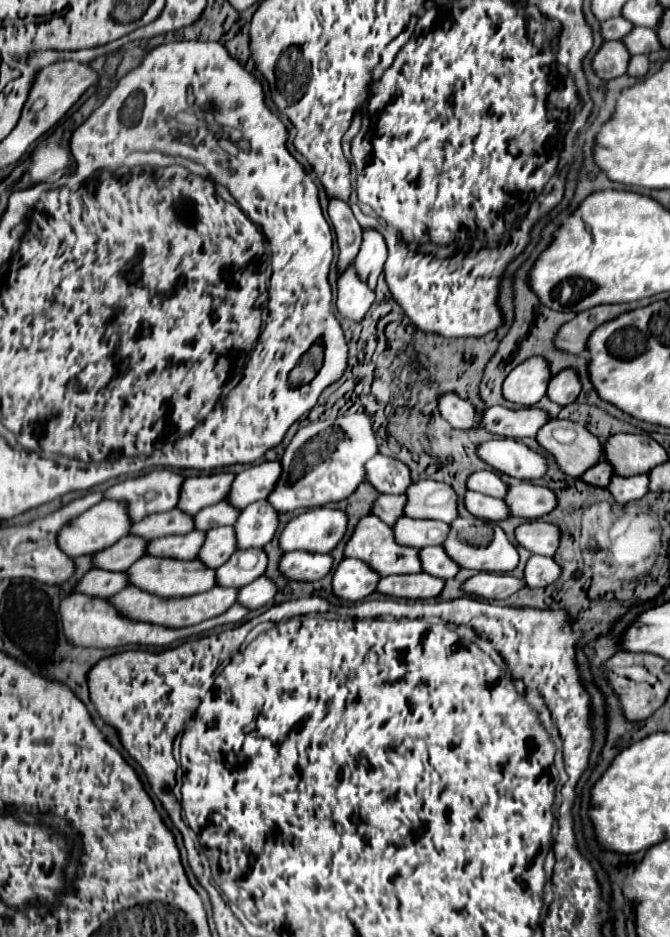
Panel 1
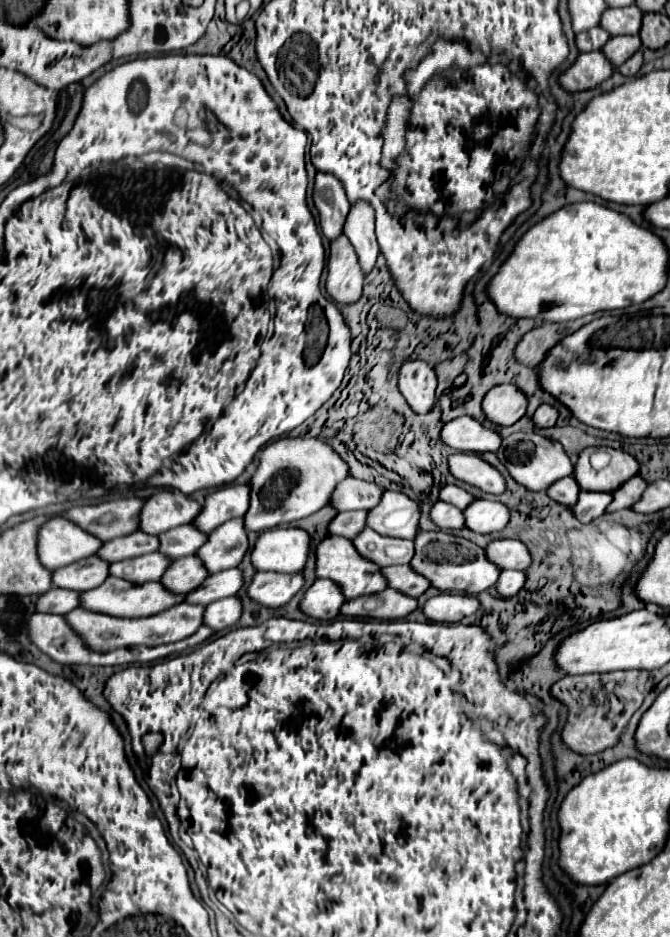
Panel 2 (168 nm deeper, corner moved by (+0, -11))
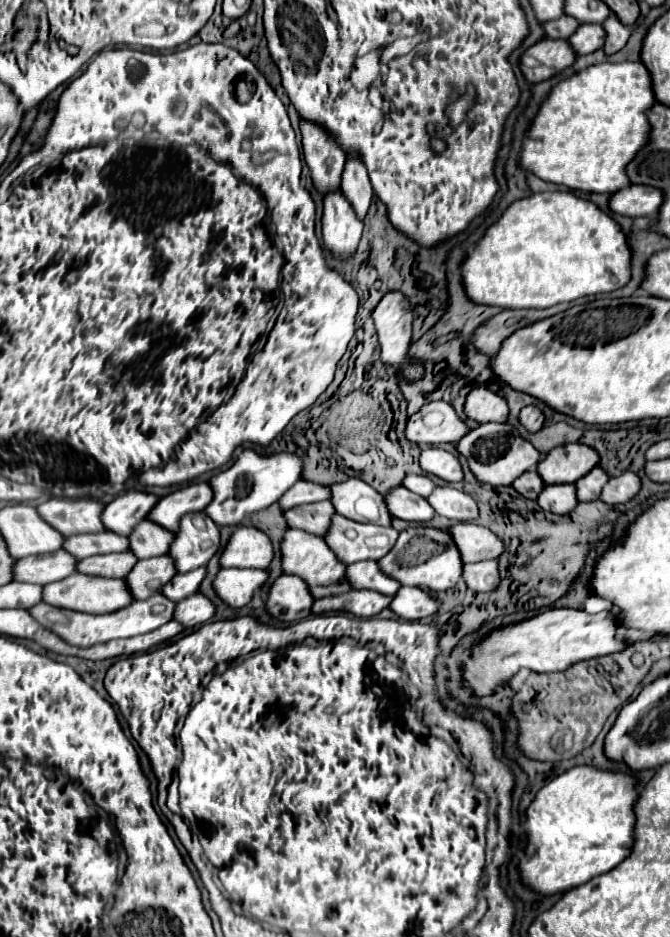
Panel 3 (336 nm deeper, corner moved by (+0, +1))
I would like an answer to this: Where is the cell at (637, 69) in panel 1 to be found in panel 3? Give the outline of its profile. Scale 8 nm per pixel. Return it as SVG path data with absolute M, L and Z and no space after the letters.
M607 17L607 19L601 23L601 27L603 27L603 31L605 31L603 51L605 51L607 55L617 53L619 49L625 47L625 43L627 43L627 39L629 39L629 29L627 29L623 23L619 23L619 19Z

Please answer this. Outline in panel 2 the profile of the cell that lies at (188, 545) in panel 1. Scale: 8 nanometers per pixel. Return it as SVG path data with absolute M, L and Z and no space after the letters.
M151 553L151 555L141 555L135 559L111 563L111 575L127 579L131 583L159 581L171 563L173 563L171 557L161 553Z

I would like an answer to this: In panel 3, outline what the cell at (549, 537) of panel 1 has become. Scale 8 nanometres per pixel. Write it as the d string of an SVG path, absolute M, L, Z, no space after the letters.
M455 523L451 527L445 527L445 531L451 535L463 563L477 563L485 559L497 559L503 551L505 545L499 541L497 535L493 535L487 527L477 525L477 523Z

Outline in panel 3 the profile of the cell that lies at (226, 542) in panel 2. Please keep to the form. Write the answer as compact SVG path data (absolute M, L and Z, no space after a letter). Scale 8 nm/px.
M187 513L169 545L167 555L173 559L177 573L203 567L219 551L219 527L203 513Z

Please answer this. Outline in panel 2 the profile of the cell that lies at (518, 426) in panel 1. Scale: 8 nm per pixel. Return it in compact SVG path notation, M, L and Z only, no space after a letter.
M459 417L445 423L441 439L449 447L463 453L497 451L503 443L503 435L499 431L485 427L475 417Z

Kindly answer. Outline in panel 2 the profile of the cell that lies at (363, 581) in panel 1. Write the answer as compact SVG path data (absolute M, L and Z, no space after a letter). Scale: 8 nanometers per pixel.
M319 579L305 591L301 609L313 619L331 621L341 613L343 603L347 603L343 587L331 579Z

